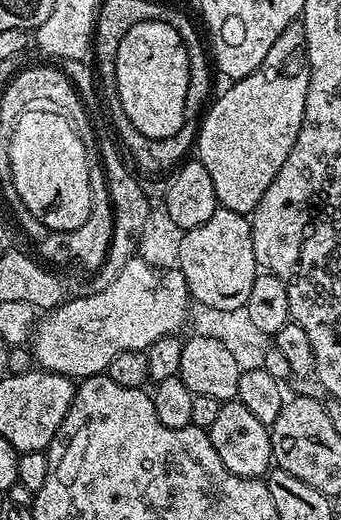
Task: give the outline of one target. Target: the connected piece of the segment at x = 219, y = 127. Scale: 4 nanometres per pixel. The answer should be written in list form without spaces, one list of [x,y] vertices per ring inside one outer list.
[[[297,20],[280,31],[276,43],[272,43],[268,55],[264,55],[264,63],[260,63],[252,75],[227,84],[227,89],[213,98],[197,130],[196,159],[204,163],[212,178],[221,208],[253,214],[264,191],[268,191],[268,183],[272,183],[276,171],[284,167],[292,143],[296,143],[309,82],[306,32],[301,20]]]

